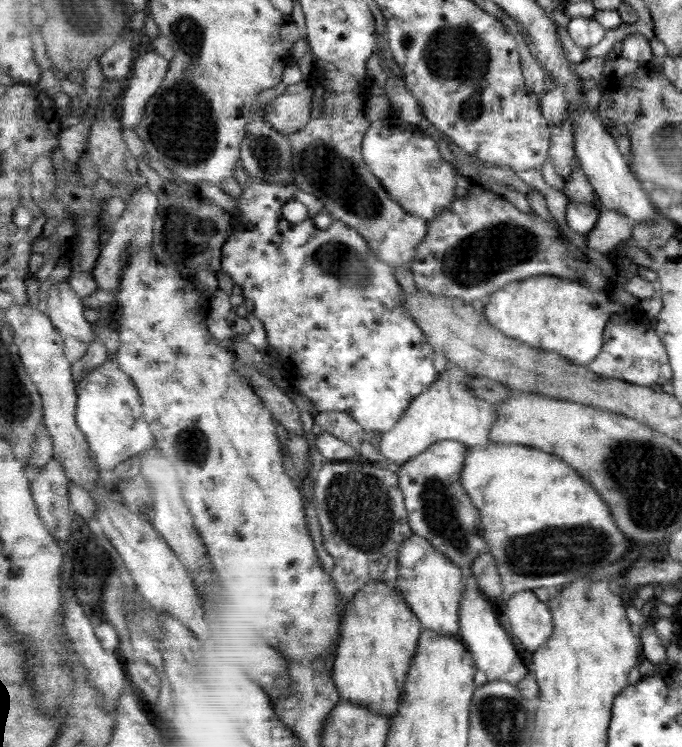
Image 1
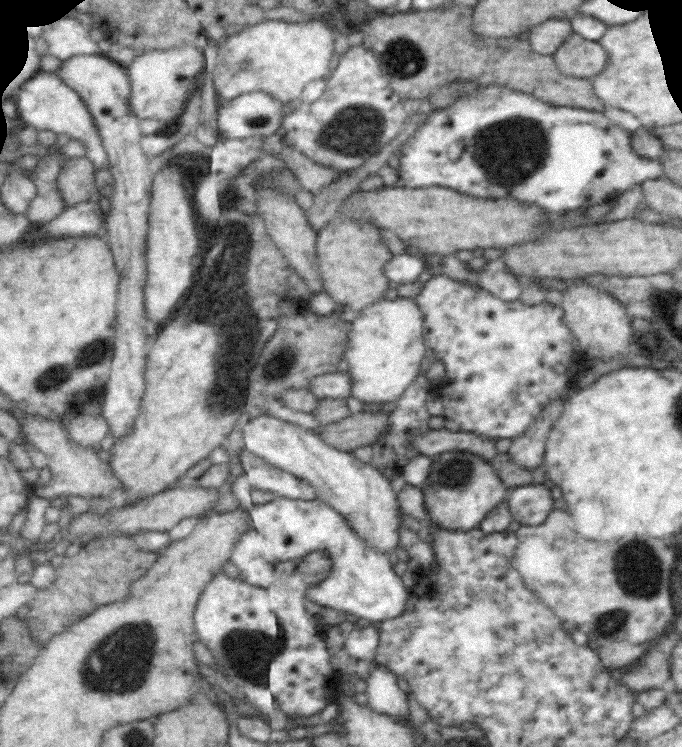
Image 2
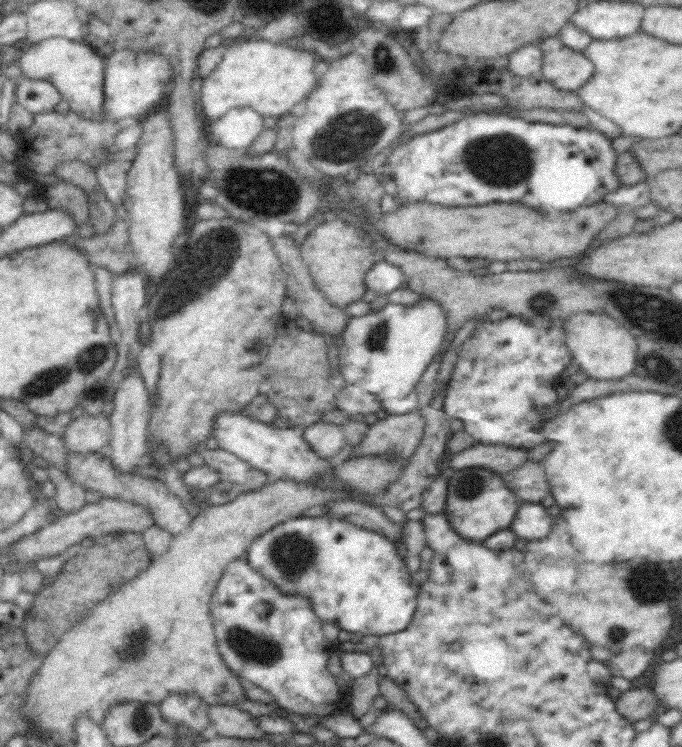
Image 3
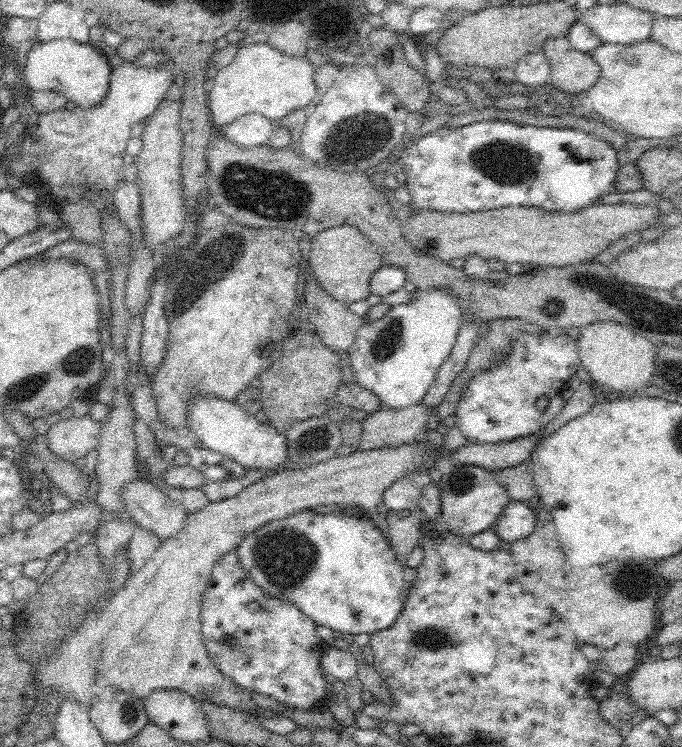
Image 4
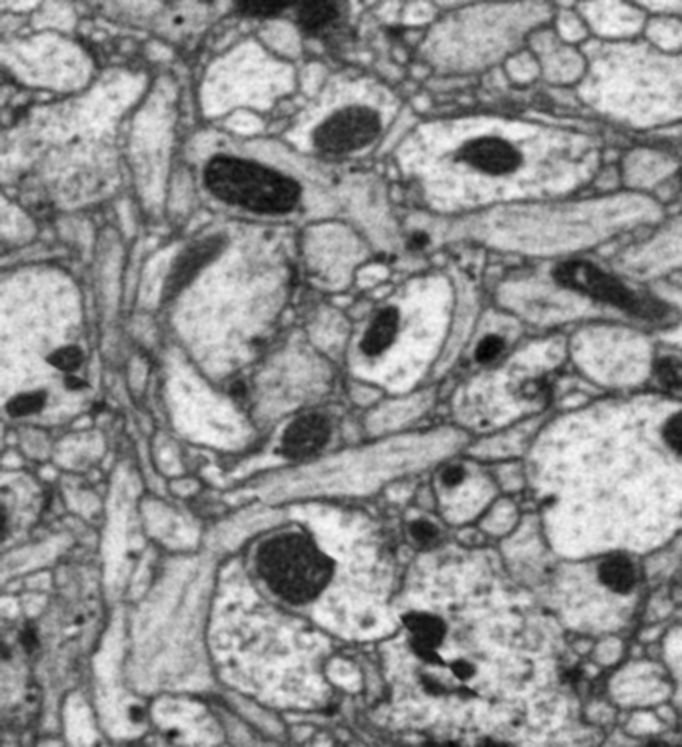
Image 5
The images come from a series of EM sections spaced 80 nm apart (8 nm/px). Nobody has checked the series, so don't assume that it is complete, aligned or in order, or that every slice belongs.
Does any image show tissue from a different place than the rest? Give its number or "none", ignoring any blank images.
1

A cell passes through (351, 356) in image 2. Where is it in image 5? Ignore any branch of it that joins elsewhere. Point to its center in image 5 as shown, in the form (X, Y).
(396, 347)

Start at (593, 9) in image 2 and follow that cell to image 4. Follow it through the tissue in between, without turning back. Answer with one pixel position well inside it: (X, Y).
(621, 24)

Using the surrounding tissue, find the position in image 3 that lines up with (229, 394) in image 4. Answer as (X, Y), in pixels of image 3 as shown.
(239, 396)

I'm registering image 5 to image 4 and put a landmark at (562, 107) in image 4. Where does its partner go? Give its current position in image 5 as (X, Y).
(553, 100)

